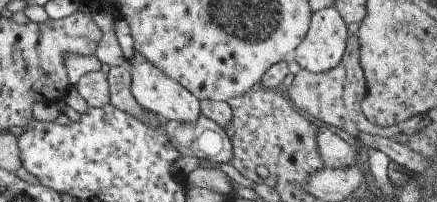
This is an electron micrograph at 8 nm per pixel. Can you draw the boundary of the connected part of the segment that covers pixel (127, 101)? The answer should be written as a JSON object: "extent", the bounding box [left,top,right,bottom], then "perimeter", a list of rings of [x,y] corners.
{"extent":[105,65,165,128],"perimeter":[[[126,65],[112,66],[105,70],[109,87],[109,103],[116,109],[143,120],[151,128],[164,127],[165,121],[144,108],[141,108],[129,90],[131,77]]]}

